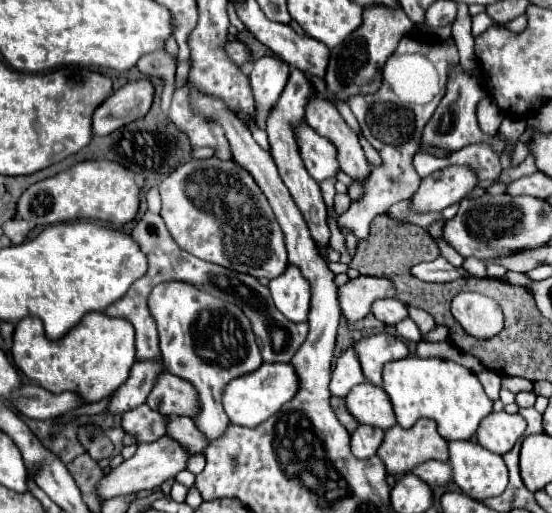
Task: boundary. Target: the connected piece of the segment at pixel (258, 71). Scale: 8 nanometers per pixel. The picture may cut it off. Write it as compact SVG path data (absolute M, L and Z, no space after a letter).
M276 55L260 57L250 71L250 85L258 105L258 127L266 127L266 117L274 103L278 101L286 81L288 81L290 65Z

